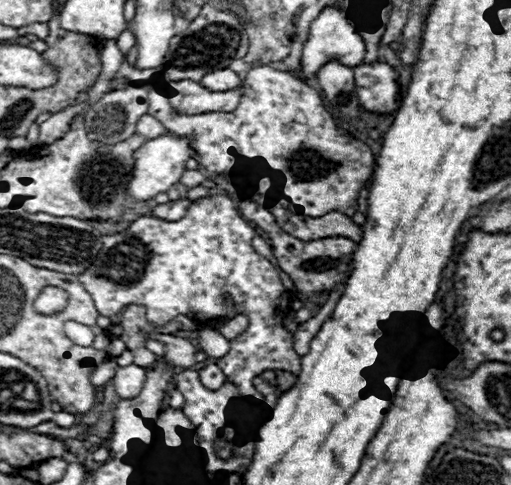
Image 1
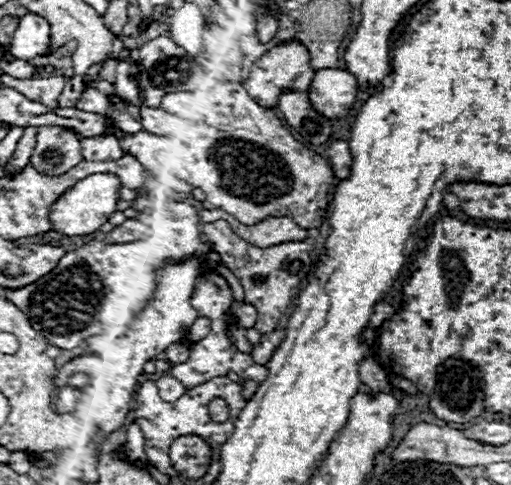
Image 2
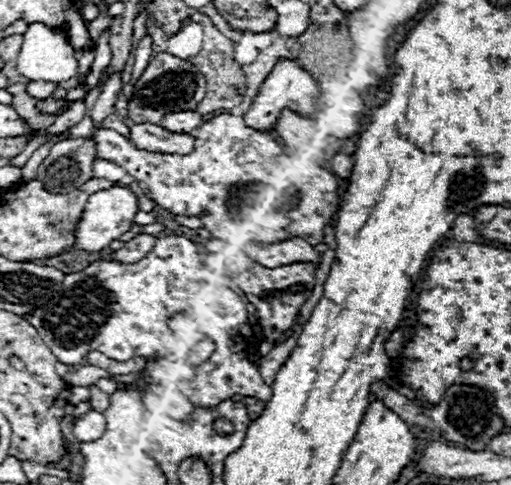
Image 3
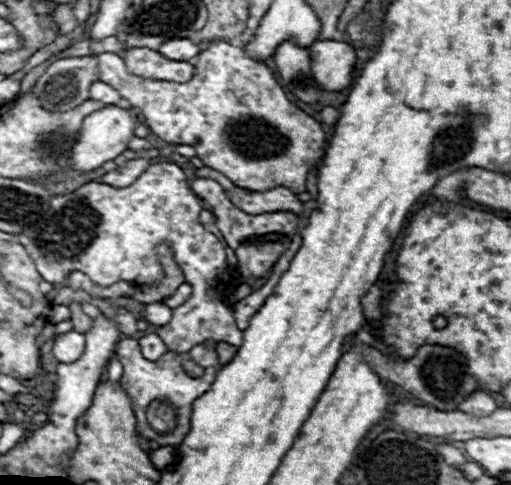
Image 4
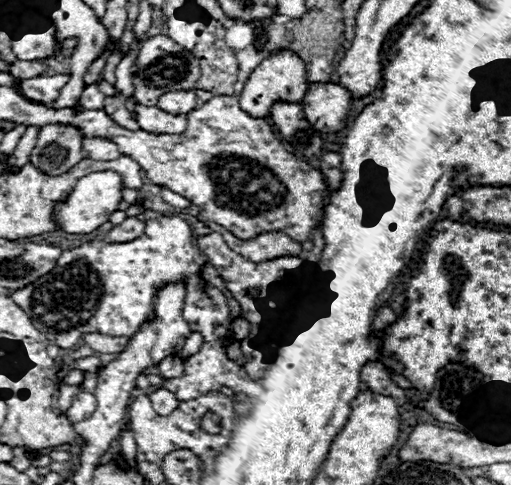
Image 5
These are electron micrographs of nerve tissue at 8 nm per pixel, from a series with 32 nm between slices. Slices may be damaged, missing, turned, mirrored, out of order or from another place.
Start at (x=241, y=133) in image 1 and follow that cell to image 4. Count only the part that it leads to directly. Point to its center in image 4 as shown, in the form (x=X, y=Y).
(x=233, y=111)

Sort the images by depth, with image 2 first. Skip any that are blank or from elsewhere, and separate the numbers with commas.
2, 5, 3, 4, 1

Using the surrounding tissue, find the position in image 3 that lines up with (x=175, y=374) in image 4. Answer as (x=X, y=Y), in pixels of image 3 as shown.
(x=205, y=433)

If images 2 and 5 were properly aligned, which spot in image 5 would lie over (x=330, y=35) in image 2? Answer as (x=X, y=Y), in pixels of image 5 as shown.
(x=323, y=48)

